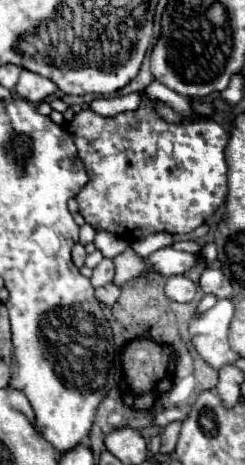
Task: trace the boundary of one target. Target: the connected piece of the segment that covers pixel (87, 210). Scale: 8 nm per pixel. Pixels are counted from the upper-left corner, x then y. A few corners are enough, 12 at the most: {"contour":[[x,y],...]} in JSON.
{"contour":[[82,110],[94,230],[188,234],[226,200],[226,130]]}

